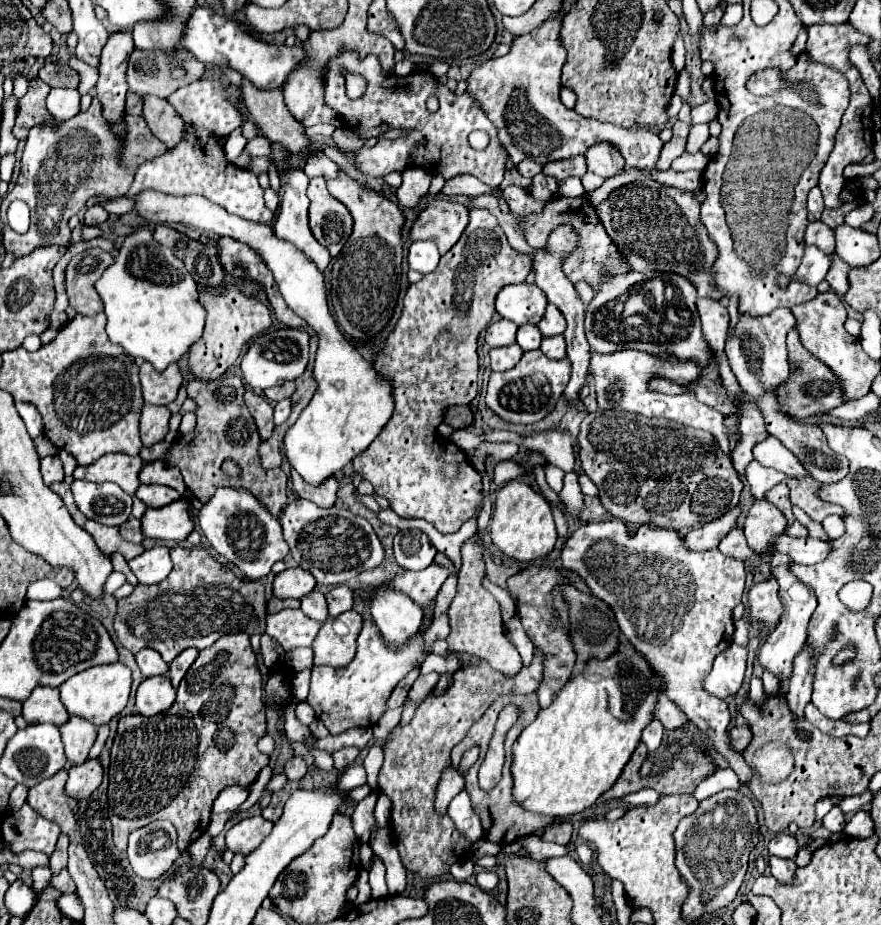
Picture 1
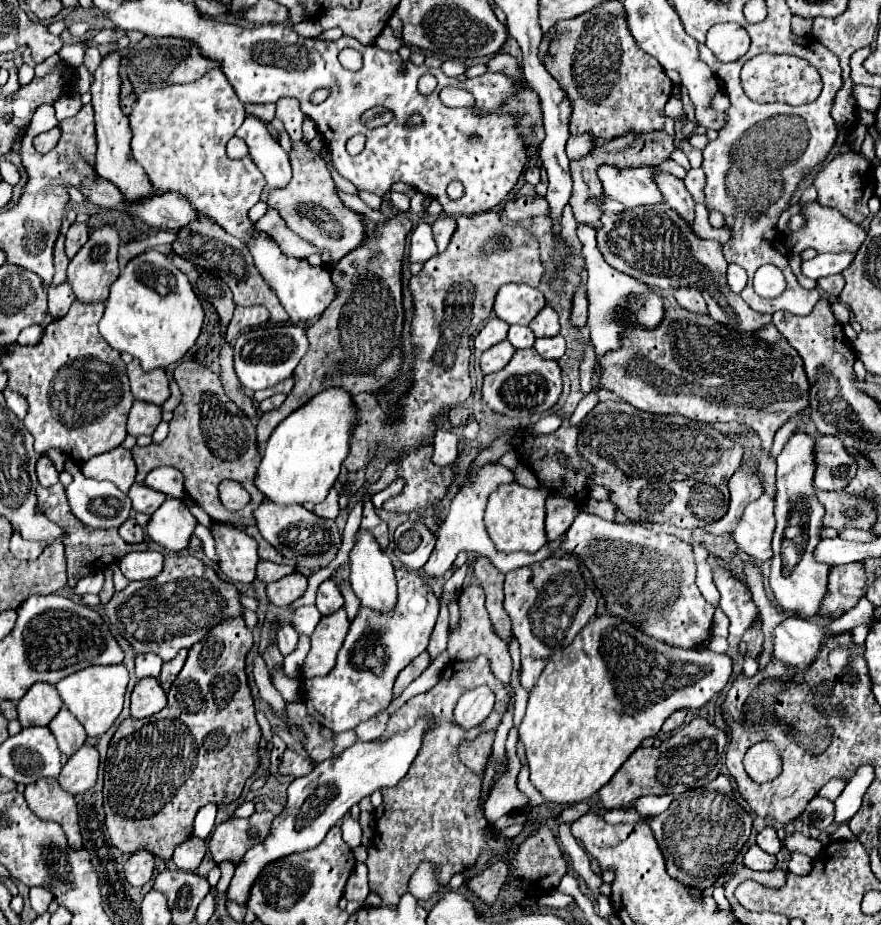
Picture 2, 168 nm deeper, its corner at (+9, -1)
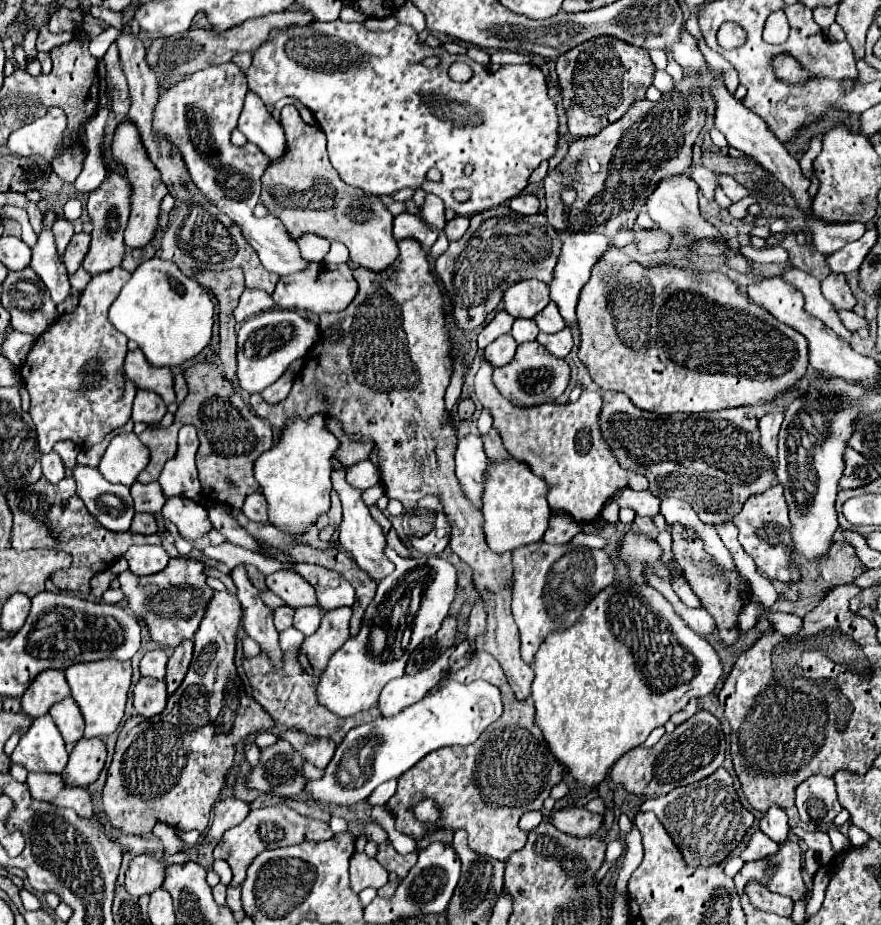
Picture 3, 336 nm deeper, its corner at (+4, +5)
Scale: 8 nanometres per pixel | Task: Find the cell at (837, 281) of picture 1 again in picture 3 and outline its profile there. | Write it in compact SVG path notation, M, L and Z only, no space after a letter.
M830 274L822 280L822 294L830 300L838 310L852 310L856 306L856 298L844 278L844 274Z

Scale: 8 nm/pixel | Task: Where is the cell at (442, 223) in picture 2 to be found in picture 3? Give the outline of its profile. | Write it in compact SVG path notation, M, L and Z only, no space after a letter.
M456 216L446 224L446 236L448 240L458 240L462 234L468 230L468 218L466 216Z

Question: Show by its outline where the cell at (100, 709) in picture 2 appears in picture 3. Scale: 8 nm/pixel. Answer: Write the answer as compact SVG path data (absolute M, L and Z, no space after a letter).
M114 658L98 660L98 662L84 662L66 668L66 680L72 688L72 698L80 706L80 712L86 720L84 738L106 738L112 734L124 716L124 706L128 698L128 688L132 682L132 666L130 662L120 662Z

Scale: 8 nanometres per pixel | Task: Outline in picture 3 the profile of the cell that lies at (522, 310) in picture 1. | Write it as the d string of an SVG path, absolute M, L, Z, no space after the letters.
M522 280L506 290L504 308L514 318L534 318L550 302L550 288L540 280Z

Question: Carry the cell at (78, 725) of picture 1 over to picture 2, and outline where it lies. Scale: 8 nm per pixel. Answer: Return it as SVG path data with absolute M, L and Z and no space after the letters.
M65 706L49 722L49 730L55 734L57 744L59 744L59 750L65 756L73 756L83 746L83 742L87 738L87 734L85 734L83 726L79 724L79 720Z

